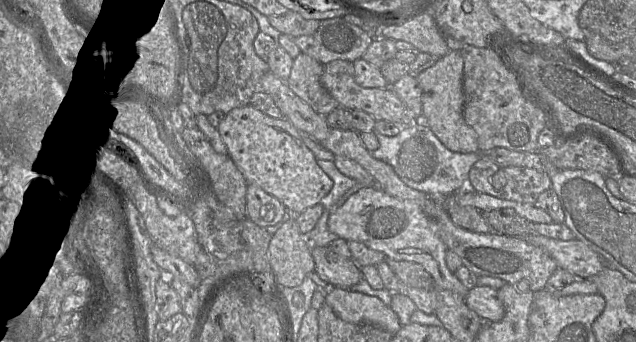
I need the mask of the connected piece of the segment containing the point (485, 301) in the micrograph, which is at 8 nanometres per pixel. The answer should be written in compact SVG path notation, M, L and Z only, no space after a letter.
M475 286L468 291L464 301L485 323L498 322L504 317L498 291L490 286Z

